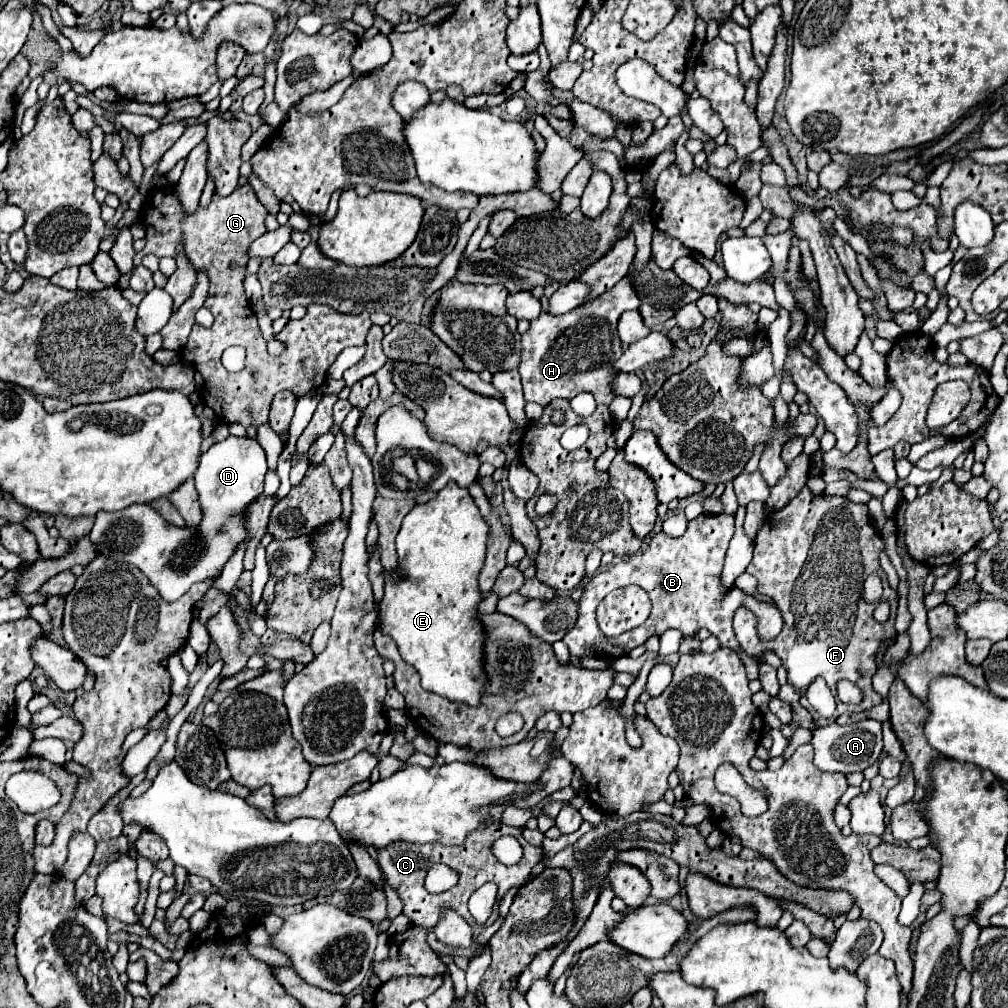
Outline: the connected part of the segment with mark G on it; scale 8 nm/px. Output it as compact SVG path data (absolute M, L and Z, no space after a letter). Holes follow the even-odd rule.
M250 184L236 188L230 196L212 196L212 202L206 208L198 208L194 214L186 216L174 196L172 188L156 188L148 194L142 206L142 222L146 228L146 248L137 252L133 258L133 268L126 276L120 276L118 288L128 288L128 278L134 269L141 264L144 254L174 256L176 242L184 240L184 250L196 270L206 270L210 274L210 292L204 306L214 316L214 326L208 330L194 324L186 346L182 348L182 358L186 362L196 364L204 378L200 398L214 414L224 422L240 422L244 426L260 426L268 420L268 406L276 392L290 390L296 396L304 396L306 392L324 384L326 372L338 354L348 346L364 346L366 334L370 330L370 316L360 314L342 314L330 306L310 304L308 312L300 320L290 320L288 326L276 336L286 344L286 350L280 356L270 356L266 350L266 342L260 336L258 320L252 308L244 298L244 270L248 264L246 250L248 246L266 232L264 218L266 208L258 202ZM228 346L244 346L246 348L246 368L230 374L220 358Z

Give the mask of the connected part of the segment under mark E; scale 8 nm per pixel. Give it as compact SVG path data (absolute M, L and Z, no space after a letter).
M454 482L446 484L432 500L416 504L416 508L410 510L402 520L402 528L396 536L400 576L396 578L392 572L382 570L384 596L376 604L380 632L390 636L396 642L402 660L418 670L422 688L468 706L478 706L486 688L490 686L490 676L484 664L486 628L482 628L478 618L478 604L482 602L478 576L486 560L488 536L490 528L474 504L470 492Z

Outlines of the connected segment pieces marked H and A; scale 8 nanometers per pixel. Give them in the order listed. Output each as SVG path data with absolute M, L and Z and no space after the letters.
M626 274L612 290L582 304L582 308L558 316L542 312L538 320L532 320L530 330L522 334L522 360L518 368L522 376L524 398L546 406L552 398L574 398L580 392L590 392L596 398L596 404L608 406L616 396L614 380L618 372L614 372L614 360L622 356L622 342L616 336L616 322L624 310L638 310L638 304L640 300L638 294L634 292L634 276Z
M866 718L850 726L832 724L830 738L826 738L826 728L814 730L814 736L810 742L814 748L814 766L822 772L842 772L842 774L864 772L868 766L872 766L878 760L882 752L882 728L880 726L882 724L872 718Z

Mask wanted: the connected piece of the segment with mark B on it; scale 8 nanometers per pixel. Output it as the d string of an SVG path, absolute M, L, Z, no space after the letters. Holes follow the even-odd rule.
M700 514L698 518L694 518L692 522L688 522L688 530L684 536L680 538L672 538L664 532L658 532L652 540L650 540L650 546L646 548L644 554L634 554L630 556L628 560L620 560L616 562L614 566L608 566L606 570L598 572L596 576L590 578L590 582L586 584L584 588L584 596L580 598L580 610L578 610L578 622L576 626L562 638L562 642L568 646L570 654L572 656L594 656L594 658L620 658L620 656L626 656L632 648L636 646L642 646L646 642L648 636L652 634L662 634L664 630L668 628L678 628L682 634L696 634L700 628L706 628L710 630L718 640L720 640L720 646L726 646L726 648L732 648L738 652L738 656L742 658L744 666L746 666L746 674L748 674L748 680L754 680L758 678L758 662L748 656L736 636L734 636L734 630L732 630L732 616L734 616L734 610L738 606L742 606L750 610L757 618L758 625L757 631L762 640L772 640L780 634L782 630L782 614L778 610L778 606L769 605L763 602L758 601L751 595L747 595L742 590L736 590L736 588L722 588L720 586L720 572L722 572L722 564L724 564L724 554L726 554L726 548L728 548L728 542L734 534L734 516L728 516L728 514L718 514L718 516L710 516L710 514ZM630 584L638 584L640 588L644 588L652 600L652 612L648 616L648 620L636 628L636 630L630 630L630 632L624 632L622 636L604 636L602 632L592 632L594 628L598 630L598 624L596 624L596 608L598 604L604 600L606 594L610 594L612 590L616 590L618 586L630 586Z

